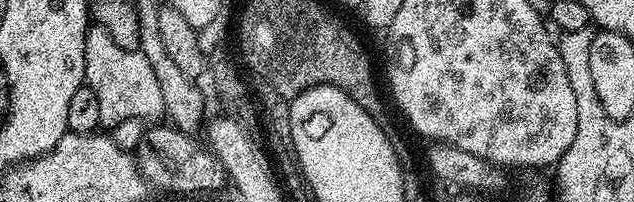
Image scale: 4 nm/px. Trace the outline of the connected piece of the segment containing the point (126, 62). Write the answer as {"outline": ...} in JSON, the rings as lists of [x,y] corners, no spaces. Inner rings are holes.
{"outline":[[[96,26],[90,27],[85,39],[85,84],[95,90],[99,98],[102,129],[113,130],[109,128],[124,120],[153,122],[165,111],[163,90],[159,90],[159,81],[155,79],[155,70],[151,70],[151,62],[147,62],[139,50],[121,48],[107,30]]]}

